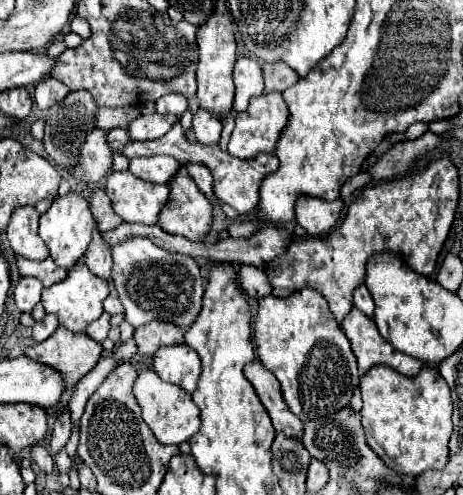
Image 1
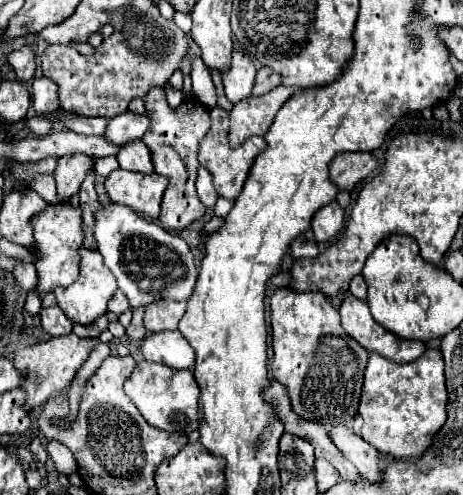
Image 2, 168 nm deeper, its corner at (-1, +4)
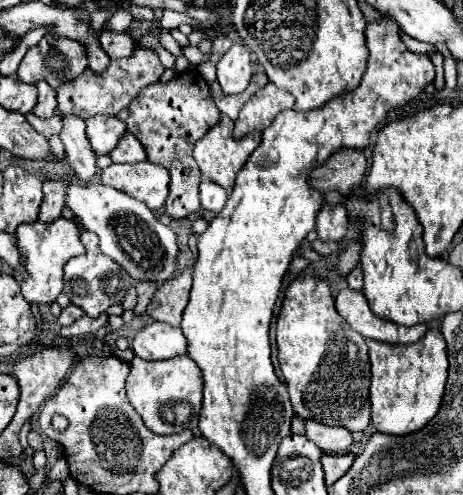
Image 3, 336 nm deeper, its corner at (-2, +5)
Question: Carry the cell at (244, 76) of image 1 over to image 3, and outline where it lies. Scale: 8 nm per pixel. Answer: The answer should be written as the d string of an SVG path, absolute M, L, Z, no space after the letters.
M233 44L217 62L217 82L225 94L239 94L249 86L253 68L249 52L243 44Z

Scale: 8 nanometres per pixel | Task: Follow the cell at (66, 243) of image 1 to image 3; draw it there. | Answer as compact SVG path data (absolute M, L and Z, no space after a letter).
M57 218L51 224L45 222L29 222L17 228L17 246L21 252L21 268L15 270L15 280L21 286L21 292L31 304L51 304L63 290L63 266L69 258L79 256L83 252L83 244L79 240L79 230L75 220Z

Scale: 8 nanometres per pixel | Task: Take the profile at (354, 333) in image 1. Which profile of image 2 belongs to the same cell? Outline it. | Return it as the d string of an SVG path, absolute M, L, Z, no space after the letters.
M346 295L342 299L338 313L342 317L342 327L350 337L354 337L364 349L382 353L394 363L410 363L426 351L424 343L406 341L378 325L370 315L368 303L354 295Z

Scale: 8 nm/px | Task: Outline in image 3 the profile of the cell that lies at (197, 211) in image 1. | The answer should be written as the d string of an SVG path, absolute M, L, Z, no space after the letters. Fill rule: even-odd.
M181 72L169 84L155 82L139 92L139 96L131 102L131 114L125 120L127 132L131 132L145 148L147 160L159 164L169 170L169 196L165 202L165 210L171 218L187 218L189 214L201 208L199 202L199 182L201 172L193 160L193 144L219 122L219 108L215 106L207 82L201 74L195 72ZM161 98L171 98L167 106L161 110Z

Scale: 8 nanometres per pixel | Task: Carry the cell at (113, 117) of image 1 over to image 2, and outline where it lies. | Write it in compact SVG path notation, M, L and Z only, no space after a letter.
M32 117L32 119L28 119L28 127L30 127L30 131L34 135L42 135L44 137L48 133L48 129L52 127L52 121L46 119L46 117Z

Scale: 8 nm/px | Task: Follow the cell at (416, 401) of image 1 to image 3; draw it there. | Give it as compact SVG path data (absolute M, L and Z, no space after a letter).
M429 330L421 342L395 346L367 340L371 360L371 426L391 436L407 436L421 430L441 406L447 382L447 350L439 330Z

